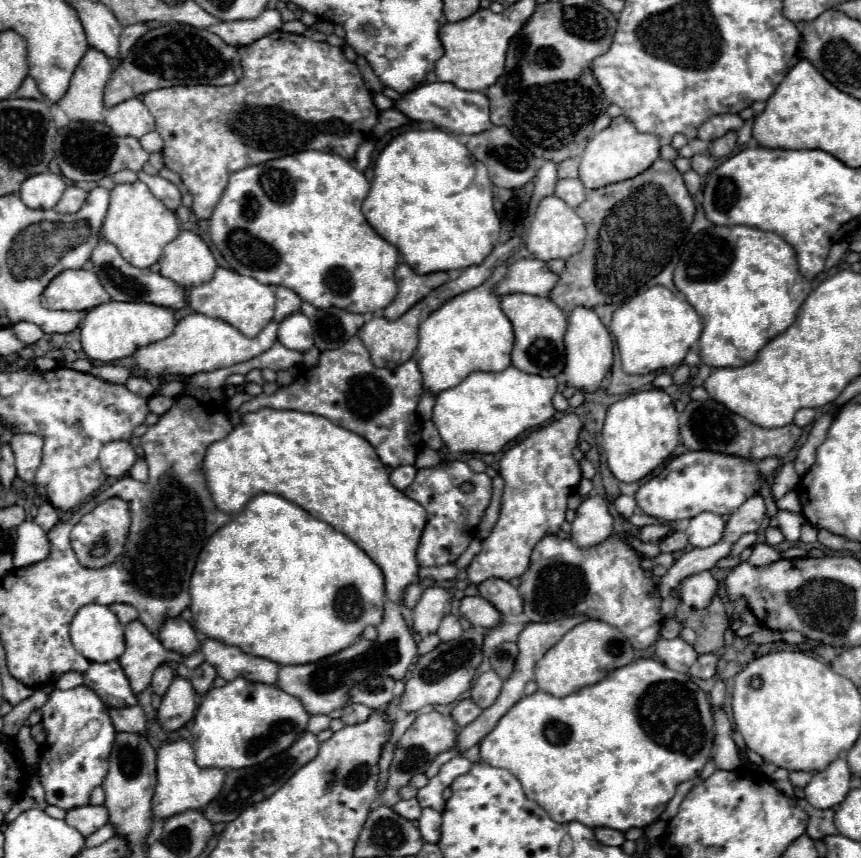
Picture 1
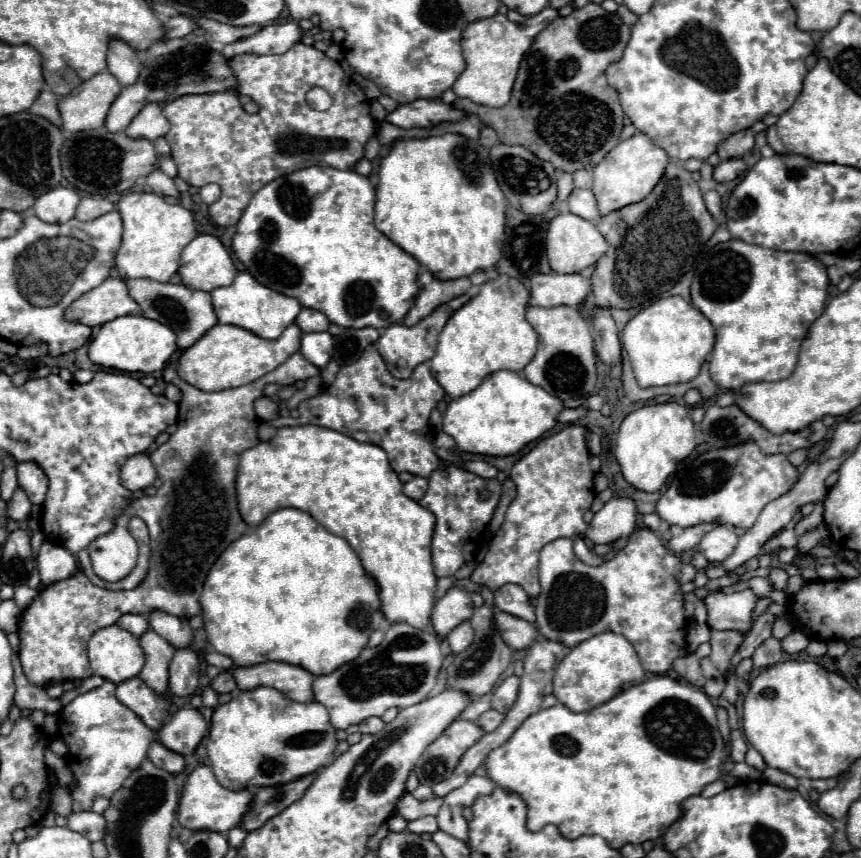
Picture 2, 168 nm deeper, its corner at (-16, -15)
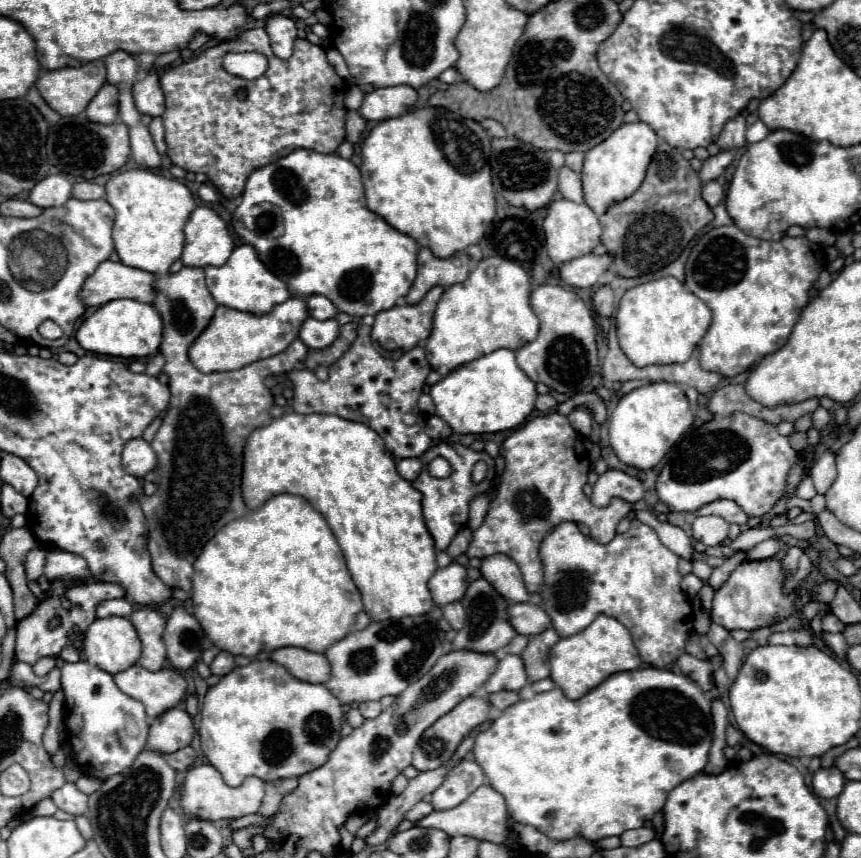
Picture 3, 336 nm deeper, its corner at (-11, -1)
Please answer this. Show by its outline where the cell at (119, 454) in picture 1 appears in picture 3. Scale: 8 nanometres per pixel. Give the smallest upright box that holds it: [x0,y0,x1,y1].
[123,439,157,477]

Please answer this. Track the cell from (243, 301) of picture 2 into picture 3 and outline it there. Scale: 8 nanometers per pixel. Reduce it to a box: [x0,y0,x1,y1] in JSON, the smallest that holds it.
[205,245,291,315]

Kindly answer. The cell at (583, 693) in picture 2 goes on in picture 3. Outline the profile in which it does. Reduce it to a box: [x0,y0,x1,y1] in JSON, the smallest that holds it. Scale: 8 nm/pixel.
[549,615,641,699]

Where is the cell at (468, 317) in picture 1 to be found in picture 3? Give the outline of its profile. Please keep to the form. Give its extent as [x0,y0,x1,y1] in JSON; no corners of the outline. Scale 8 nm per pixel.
[425,257,539,377]

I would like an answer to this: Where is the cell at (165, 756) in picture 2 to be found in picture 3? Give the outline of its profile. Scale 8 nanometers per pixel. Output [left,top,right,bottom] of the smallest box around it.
[163,747,197,771]

